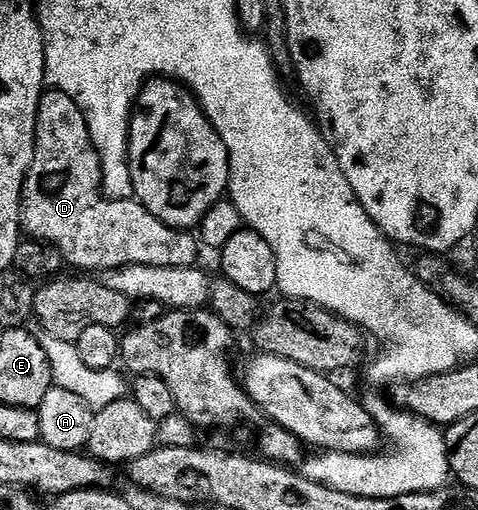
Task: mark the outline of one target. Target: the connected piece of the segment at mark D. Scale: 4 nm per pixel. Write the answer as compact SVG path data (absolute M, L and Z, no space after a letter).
M46 90L42 94L39 101L39 109L37 110L37 144L35 145L35 157L29 166L29 172L25 174L25 184L21 190L21 225L26 236L41 239L44 243L55 245L59 249L59 253L65 259L66 264L71 268L78 267L81 273L100 273L110 271L111 269L119 269L127 265L163 265L164 267L192 267L198 262L197 247L199 243L196 238L193 239L188 230L168 227L163 221L159 221L159 217L155 217L147 210L142 203L138 203L136 198L128 199L107 199L104 191L101 189L101 162L99 161L99 153L95 149L95 145L91 141L91 133L87 129L87 121L83 117L83 113L79 109L79 105L75 105L75 101L71 97L67 97L67 93L62 91Z

